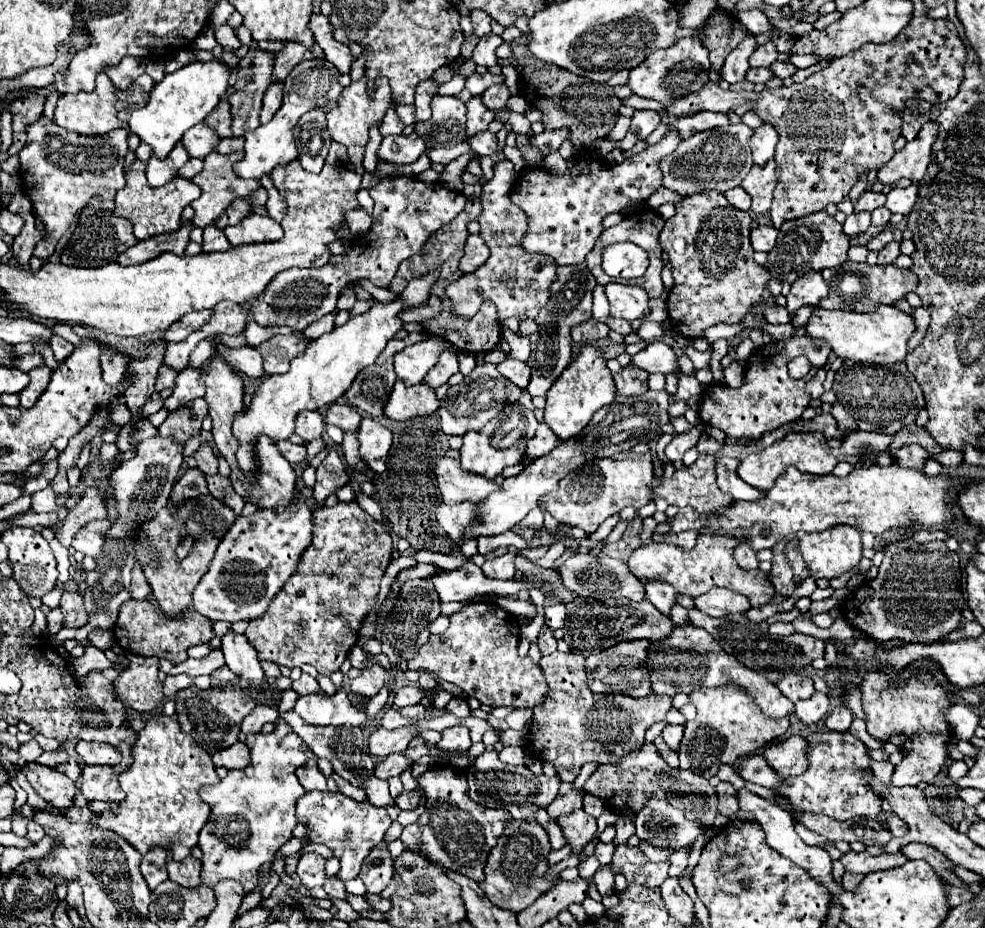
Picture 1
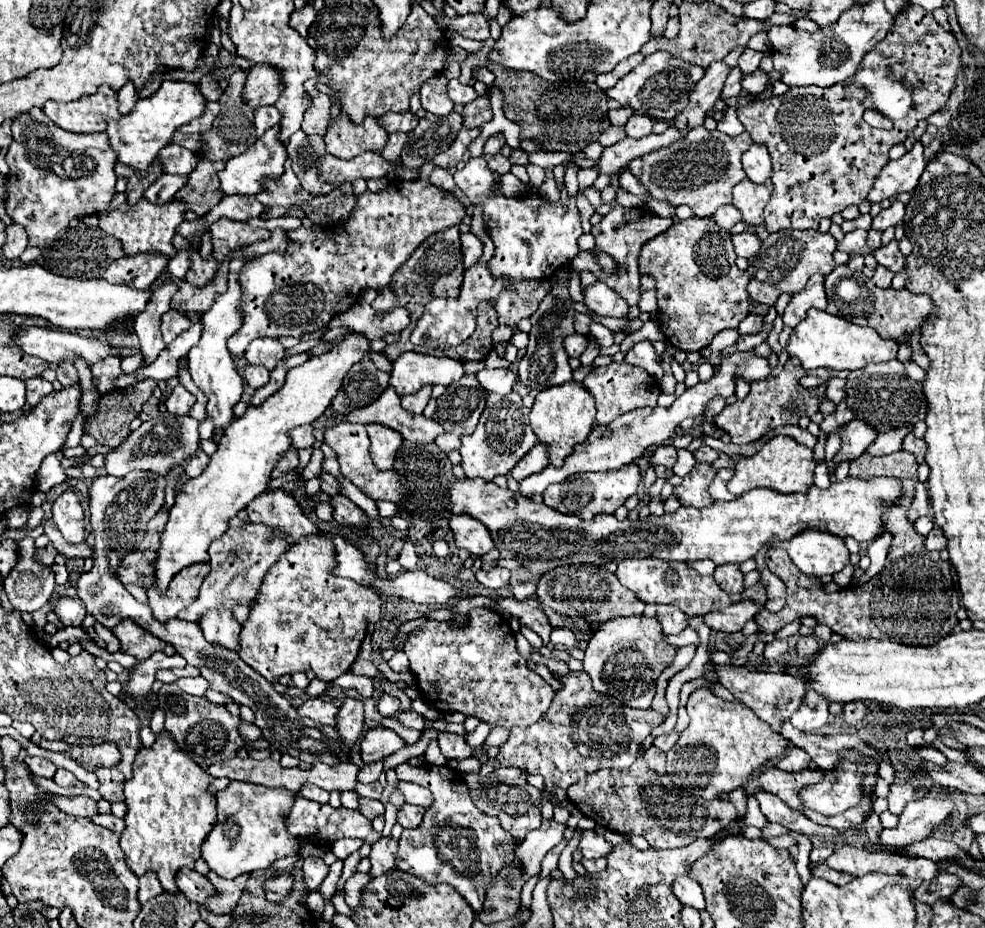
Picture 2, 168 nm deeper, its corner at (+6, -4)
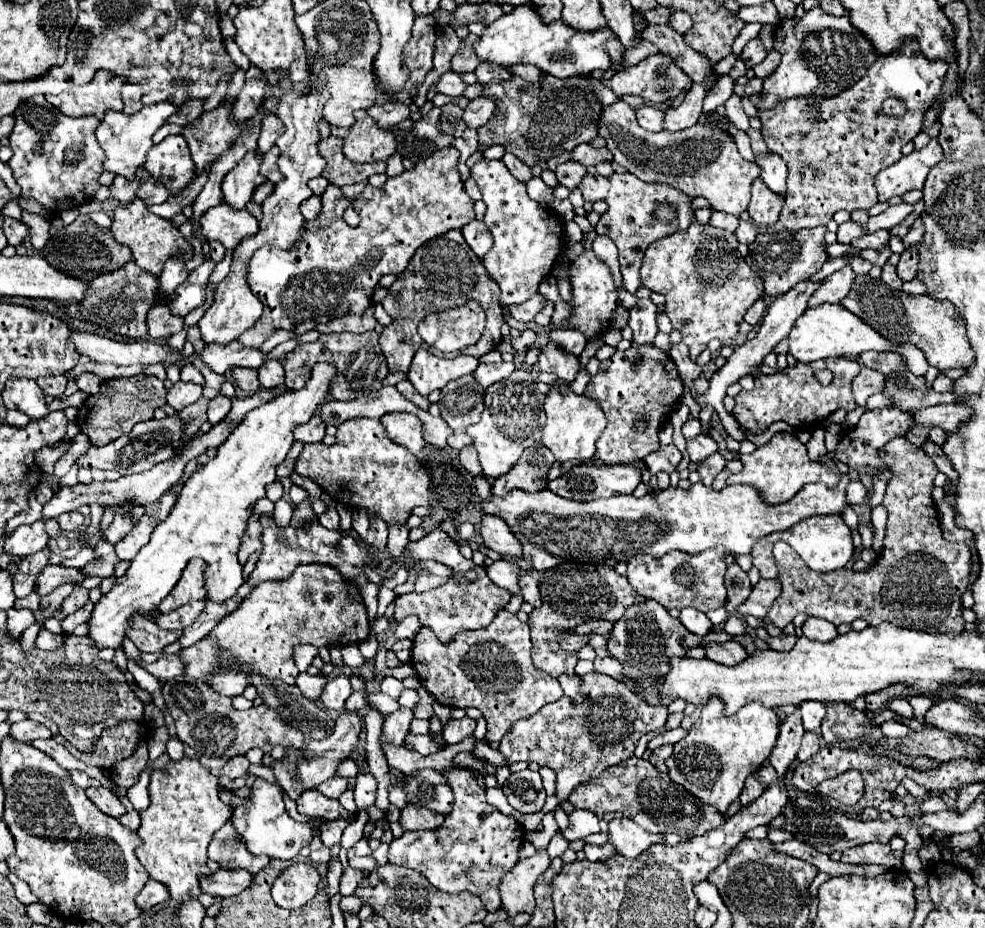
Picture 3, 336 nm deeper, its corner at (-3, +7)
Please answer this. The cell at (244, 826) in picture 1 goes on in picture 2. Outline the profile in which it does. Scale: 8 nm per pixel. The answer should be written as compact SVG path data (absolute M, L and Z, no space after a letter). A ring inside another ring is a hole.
M231 781L227 785L227 789L219 791L217 793L217 823L211 829L211 833L207 835L205 843L201 845L201 853L203 853L203 859L207 861L209 869L215 871L223 879L235 879L243 873L267 869L267 867L271 867L273 861L277 861L281 857L295 855L295 851L299 847L299 839L291 837L285 829L285 815L291 811L295 797L297 795L293 795L293 791L285 791L281 787L271 789L271 787L261 787L261 785L253 785L253 783L241 783L241 781Z

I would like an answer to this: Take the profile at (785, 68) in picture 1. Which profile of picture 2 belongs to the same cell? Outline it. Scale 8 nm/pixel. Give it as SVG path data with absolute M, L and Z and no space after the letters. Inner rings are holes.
M757 69L757 71L749 73L749 75L745 75L743 89L749 91L749 93L753 93L753 95L757 95L757 93L761 93L765 89L767 83L769 83L769 75L763 69Z

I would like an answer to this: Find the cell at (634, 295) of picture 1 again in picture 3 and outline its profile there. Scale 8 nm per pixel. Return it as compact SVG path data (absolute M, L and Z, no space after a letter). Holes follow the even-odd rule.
M584 250L570 262L570 286L572 286L572 300L568 304L572 308L572 314L564 320L564 324L568 324L566 328L582 332L588 340L592 338L592 334L606 332L610 328L610 316L618 306L618 294L610 268L592 250Z

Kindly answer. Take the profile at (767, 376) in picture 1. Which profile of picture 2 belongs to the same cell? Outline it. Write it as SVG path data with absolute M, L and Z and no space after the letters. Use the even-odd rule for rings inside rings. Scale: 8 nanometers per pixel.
M789 359L779 375L767 375L765 379L751 383L751 391L743 401L735 401L733 405L727 405L717 417L715 427L725 431L731 437L731 443L753 443L761 439L767 431L781 427L781 425L793 425L801 419L801 415L813 415L819 411L819 399L825 397L825 383L829 379L827 369L813 369L805 371L797 359ZM803 375L815 375L821 379L821 385L815 389L805 389L799 385L799 377Z

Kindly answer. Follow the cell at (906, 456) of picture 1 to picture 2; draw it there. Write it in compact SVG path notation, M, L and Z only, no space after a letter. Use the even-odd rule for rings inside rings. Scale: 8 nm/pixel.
M897 451L885 457L861 455L851 461L849 475L857 475L861 479L869 477L897 477L903 481L903 497L897 507L889 507L885 511L885 529L893 533L893 545L889 549L887 561L879 575L875 575L869 583L857 587L845 587L835 593L825 593L821 581L817 577L809 577L797 571L795 563L785 555L785 549L771 547L765 555L767 567L787 585L787 603L779 613L765 613L765 609L755 617L759 629L765 633L775 633L797 617L811 615L817 623L825 623L833 633L839 633L845 639L893 639L897 643L921 645L935 643L953 631L957 625L955 613L959 611L959 597L953 587L951 565L939 557L935 551L927 551L923 541L925 537L917 535L913 523L905 517L905 511L911 505L917 483L917 461L907 451Z

